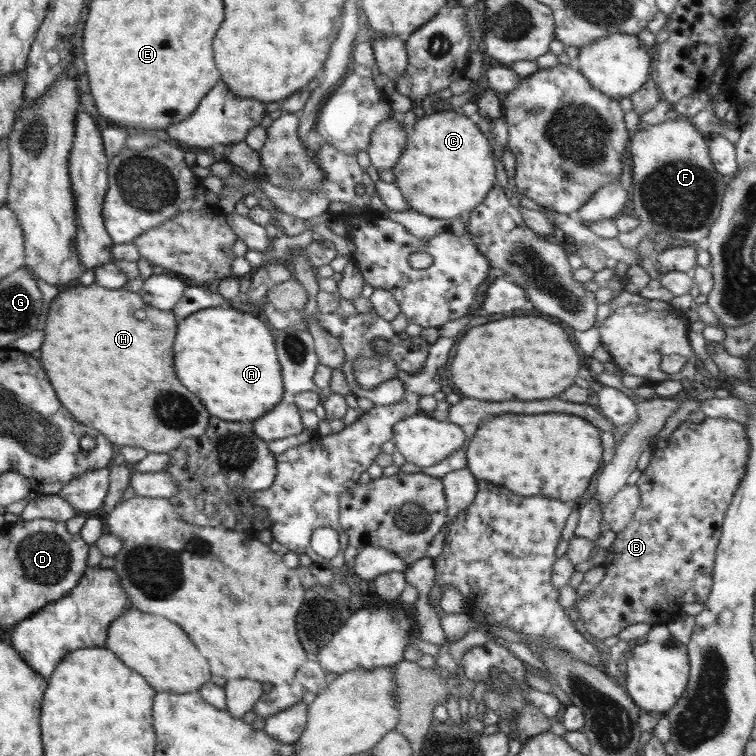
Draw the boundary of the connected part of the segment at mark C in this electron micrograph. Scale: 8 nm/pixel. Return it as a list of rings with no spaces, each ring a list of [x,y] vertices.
[[[429,111],[417,119],[414,132],[407,136],[406,149],[402,151],[396,166],[394,184],[400,188],[411,209],[420,214],[437,219],[457,219],[468,214],[484,200],[486,194],[497,185],[494,154],[487,136],[476,126],[475,119],[462,112]]]

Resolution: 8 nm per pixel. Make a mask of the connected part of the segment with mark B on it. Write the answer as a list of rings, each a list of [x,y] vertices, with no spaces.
[[[706,417],[700,424],[684,420],[674,429],[667,442],[666,449],[654,449],[648,468],[635,484],[640,490],[640,505],[628,526],[616,533],[616,538],[606,550],[606,559],[601,564],[604,578],[594,589],[580,596],[576,603],[586,632],[596,639],[616,636],[626,626],[640,622],[651,624],[652,627],[667,625],[680,616],[683,604],[704,604],[708,600],[722,523],[744,477],[748,461],[750,446],[746,426],[726,418]]]

